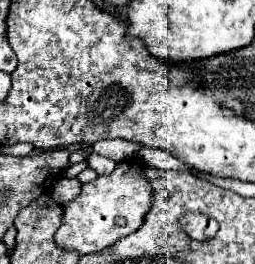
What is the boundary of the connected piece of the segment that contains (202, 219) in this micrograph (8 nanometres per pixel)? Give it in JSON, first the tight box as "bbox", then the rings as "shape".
{"bbox":[181,213,218,241],"shape":[[[187,213],[185,217],[181,217],[181,231],[193,237],[195,241],[209,241],[218,230],[217,221],[203,213]]]}

